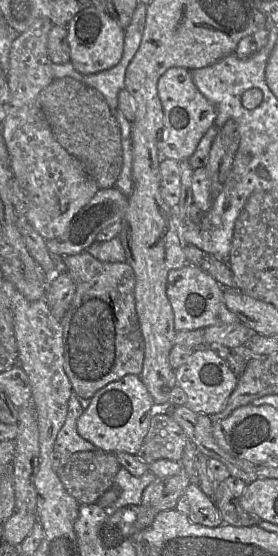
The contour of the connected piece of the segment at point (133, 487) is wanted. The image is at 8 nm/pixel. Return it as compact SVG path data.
M121 467L114 479L114 487L120 489L120 494L110 507L110 510L117 511L125 506L141 505L144 489L157 479L157 476L150 471L137 477L130 474L124 467Z

